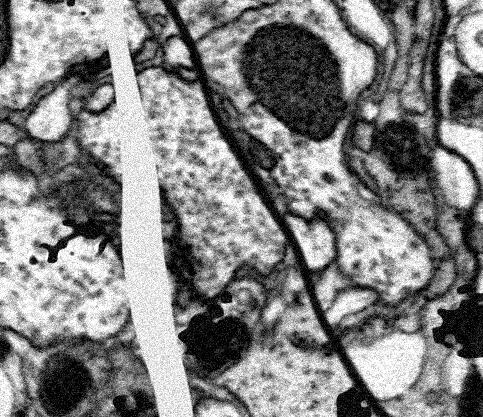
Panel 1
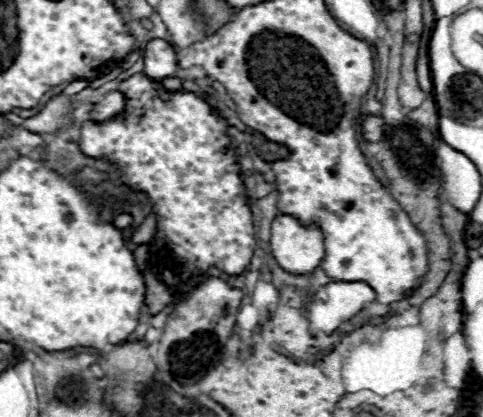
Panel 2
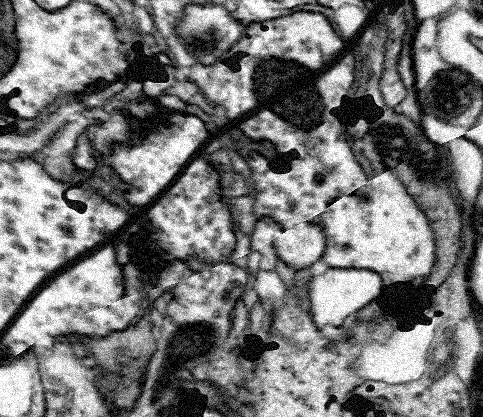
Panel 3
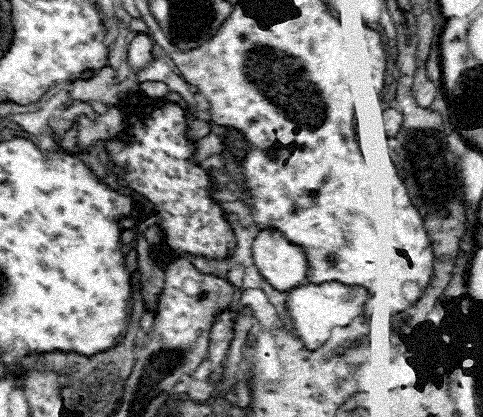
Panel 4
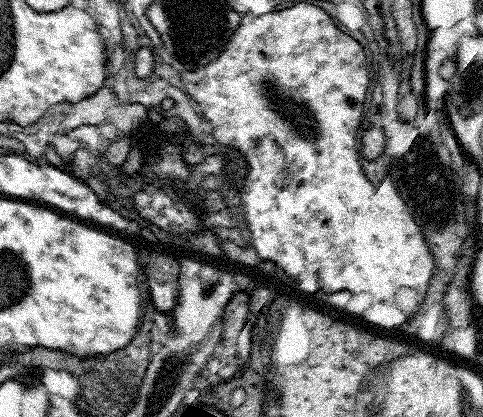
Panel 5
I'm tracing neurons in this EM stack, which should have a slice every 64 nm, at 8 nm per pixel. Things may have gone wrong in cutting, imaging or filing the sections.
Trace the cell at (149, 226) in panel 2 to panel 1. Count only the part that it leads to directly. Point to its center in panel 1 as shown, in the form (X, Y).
(167, 231)

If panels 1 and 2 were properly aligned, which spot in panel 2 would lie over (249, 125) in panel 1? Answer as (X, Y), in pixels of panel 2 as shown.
(252, 119)

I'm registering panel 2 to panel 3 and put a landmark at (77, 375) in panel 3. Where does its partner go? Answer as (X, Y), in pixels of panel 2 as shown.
(74, 389)

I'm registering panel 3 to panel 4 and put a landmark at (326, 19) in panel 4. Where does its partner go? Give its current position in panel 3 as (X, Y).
(337, 37)

